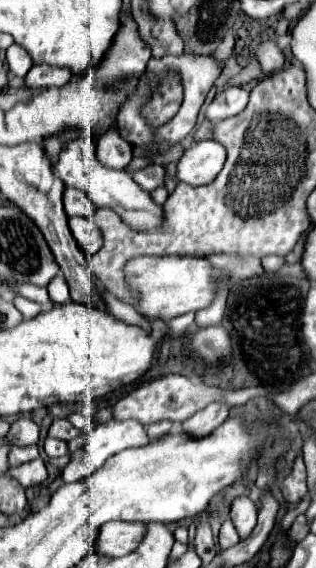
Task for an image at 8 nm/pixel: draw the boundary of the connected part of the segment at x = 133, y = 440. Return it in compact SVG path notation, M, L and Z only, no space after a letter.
M116 419L100 423L86 437L86 445L82 449L78 449L72 455L70 463L62 469L62 481L64 483L84 481L90 475L94 475L104 465L104 461L108 457L116 455L118 451L124 451L124 449L130 449L130 447L140 447L140 445L146 445L146 443L148 443L148 435L146 435L146 429L140 423L134 423L134 421L116 421Z

